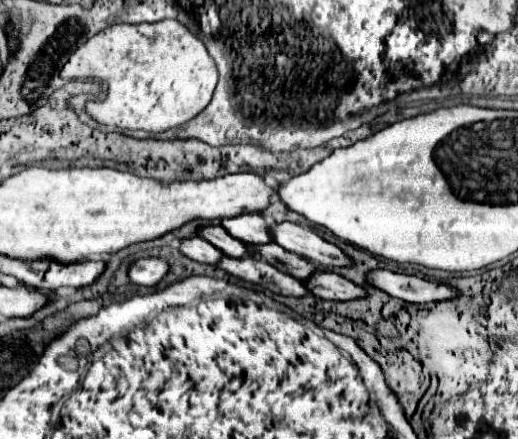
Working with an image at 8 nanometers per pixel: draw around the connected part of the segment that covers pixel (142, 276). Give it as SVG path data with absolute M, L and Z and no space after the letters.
M143 258L131 266L129 278L133 284L139 284L139 286L157 286L167 272L169 272L169 264L165 260Z

